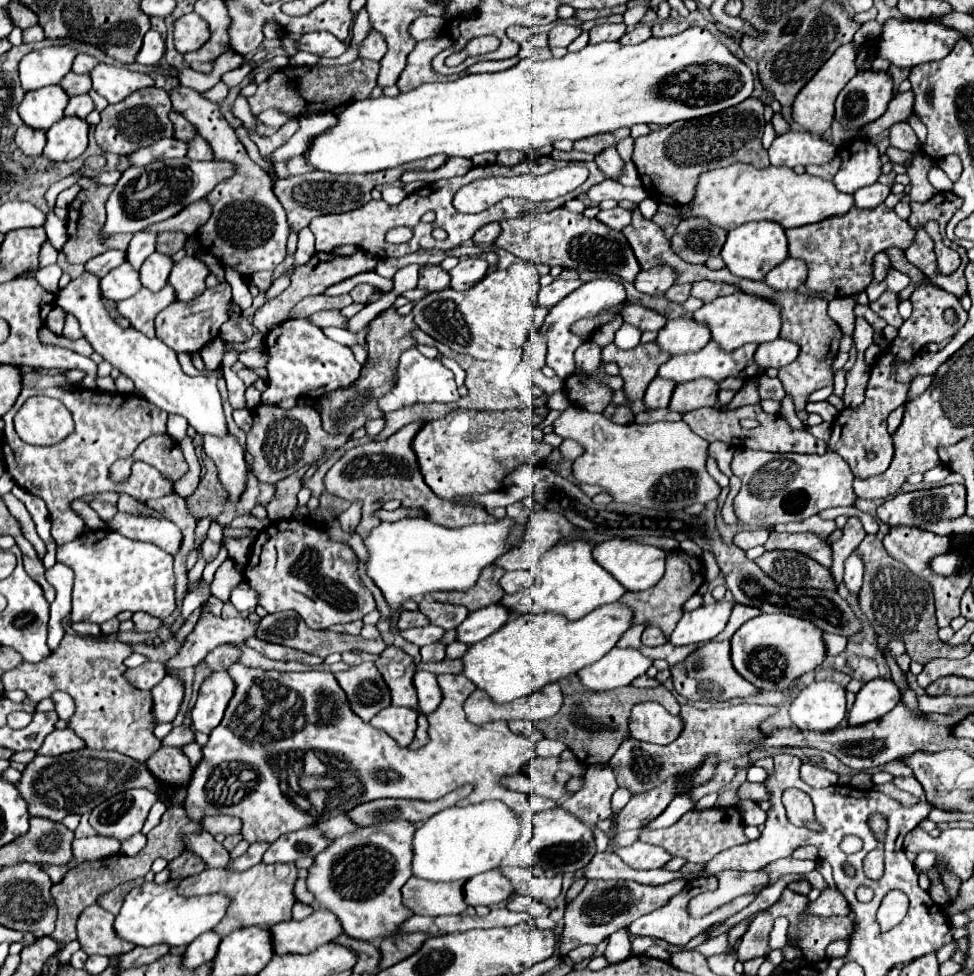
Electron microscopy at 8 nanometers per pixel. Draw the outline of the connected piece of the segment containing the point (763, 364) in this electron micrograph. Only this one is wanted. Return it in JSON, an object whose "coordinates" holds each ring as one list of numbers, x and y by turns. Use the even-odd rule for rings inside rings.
{"coordinates":[[777,338,771,342,765,342,755,352,755,362,759,368,781,368,787,366,795,356,799,356,799,344,793,344,789,340]]}

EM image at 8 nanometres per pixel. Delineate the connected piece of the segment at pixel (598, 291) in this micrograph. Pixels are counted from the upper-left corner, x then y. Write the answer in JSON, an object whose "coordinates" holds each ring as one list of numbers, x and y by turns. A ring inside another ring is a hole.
{"coordinates":[[591,280,585,282,581,288,577,288,575,292,571,292,565,300,561,300,557,306,553,306,545,318,545,324,541,326,541,332,547,336,547,364,555,370,555,374,559,378,565,378,569,374,575,372,575,360,573,360,573,352,581,346,581,338,577,338,569,328,573,322,581,320,581,318,589,318,599,314,601,310,613,308,615,304,621,304,625,300,625,288,621,282,615,280]]}

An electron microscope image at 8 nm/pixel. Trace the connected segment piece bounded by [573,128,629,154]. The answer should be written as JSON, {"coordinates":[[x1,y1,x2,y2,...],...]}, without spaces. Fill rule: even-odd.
{"coordinates":[[619,128,617,132,609,132,609,134,601,134,601,136,589,136,585,140,575,140,573,148,581,150,581,152,591,152,591,154,599,154,603,148,617,144,619,140,629,136,629,128]]}

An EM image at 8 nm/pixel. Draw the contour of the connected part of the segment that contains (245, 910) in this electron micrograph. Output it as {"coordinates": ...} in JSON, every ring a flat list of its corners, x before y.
{"coordinates":[[263,862,255,864,245,872,233,872,231,868,205,868,201,874,185,878,179,886,179,892,183,896,201,896,201,894,213,894,213,892,223,892,231,896,229,912,219,922,219,926,215,926,215,932,223,938,237,928,245,928,253,924,267,928,267,924,279,924,279,922,291,920,291,908,295,904,293,886,297,880,297,868,293,864,289,864,289,868,291,872,287,878,277,878,275,866,263,864]]}

